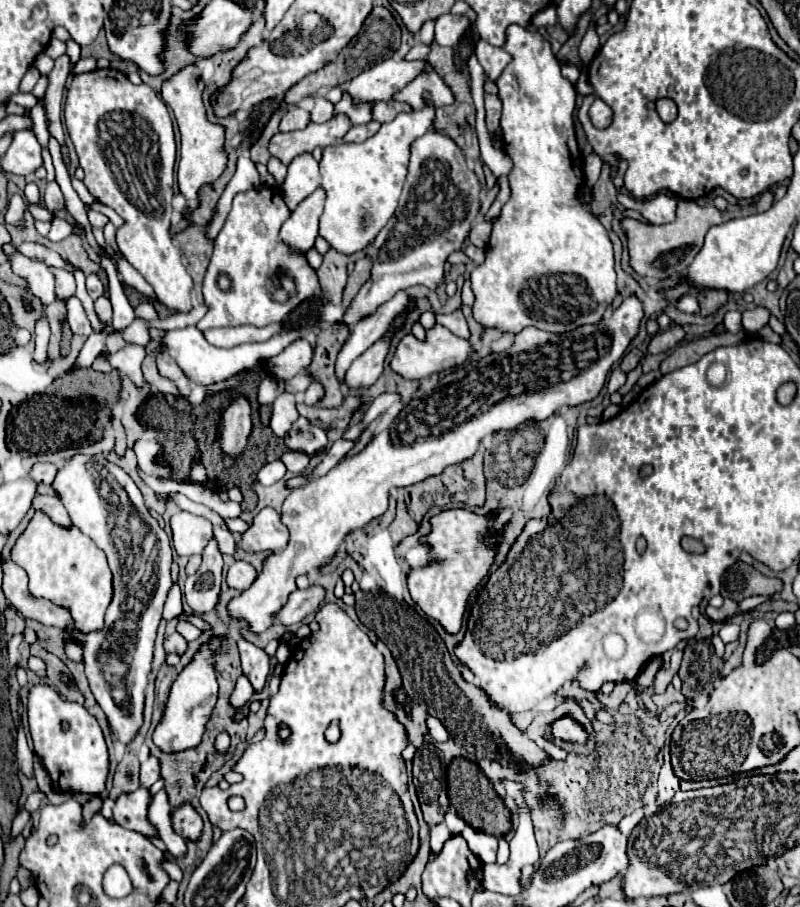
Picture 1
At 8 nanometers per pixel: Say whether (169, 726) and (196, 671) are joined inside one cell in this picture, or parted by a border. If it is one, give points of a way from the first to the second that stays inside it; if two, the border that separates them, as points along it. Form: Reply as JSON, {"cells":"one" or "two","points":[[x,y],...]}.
{"cells":"one","points":[[182,699]]}

